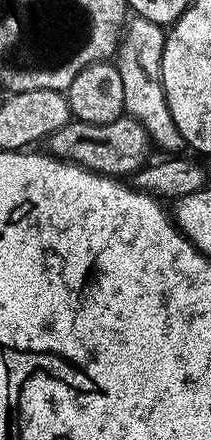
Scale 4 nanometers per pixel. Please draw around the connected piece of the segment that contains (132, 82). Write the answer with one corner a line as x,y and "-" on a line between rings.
135,16
128,19
123,38
119,42
117,63
121,74
121,83
125,89
126,115
132,116
151,136
156,149
164,148
164,153
175,154
184,147
181,134
177,130
177,122
173,122
173,114
169,114
169,102
165,98
161,74
161,54
165,46
165,28
162,24
154,24
145,18

